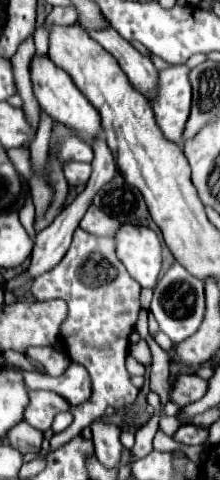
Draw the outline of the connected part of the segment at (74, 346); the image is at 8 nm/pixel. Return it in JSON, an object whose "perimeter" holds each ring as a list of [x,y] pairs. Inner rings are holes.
{"perimeter":[[[75,229],[73,243],[67,255],[55,265],[51,271],[39,275],[31,283],[31,291],[35,299],[65,299],[69,305],[69,315],[61,327],[61,341],[69,357],[81,365],[95,381],[95,391],[91,391],[91,401],[77,405],[73,409],[73,423],[61,433],[51,437],[51,449],[71,441],[81,429],[89,427],[89,423],[97,417],[105,415],[107,405],[115,411],[123,409],[123,405],[131,405],[139,393],[139,389],[129,381],[129,373],[125,369],[125,357],[129,347],[129,333],[139,315],[139,291],[135,279],[129,277],[127,269],[115,255],[115,241],[111,237],[97,237],[83,229]]]}

